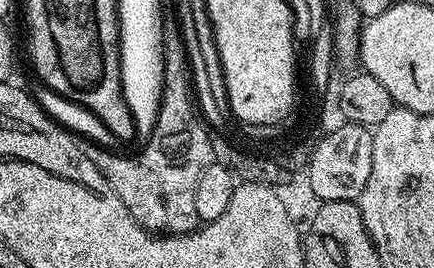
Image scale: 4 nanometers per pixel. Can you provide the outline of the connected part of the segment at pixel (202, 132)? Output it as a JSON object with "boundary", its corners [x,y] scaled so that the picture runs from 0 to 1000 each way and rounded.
{"boundary":[[[382,75],[371,112],[376,190],[376,325],[371,396],[357,474],[332,530],[325,571],[309,586],[267,586],[270,571],[230,552],[196,556],[200,593],[256,683],[265,728],[283,743],[293,787],[329,851],[355,877],[442,869],[459,828],[449,787],[445,701],[472,627],[493,612],[488,507],[456,388],[456,336],[445,310],[438,187],[426,187],[429,142],[406,78]]]}

